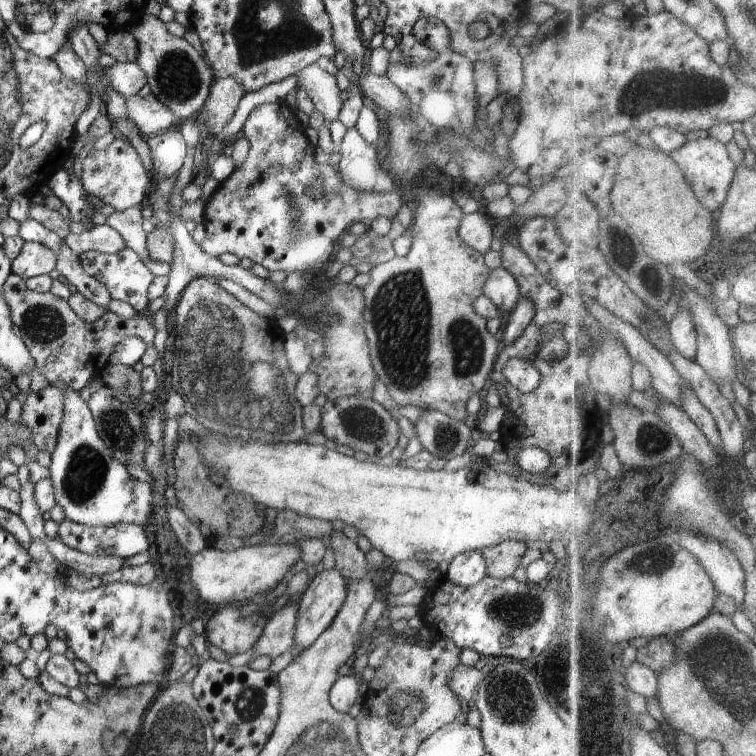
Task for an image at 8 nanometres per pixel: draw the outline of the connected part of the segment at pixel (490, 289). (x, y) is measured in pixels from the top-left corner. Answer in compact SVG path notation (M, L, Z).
M502 267L490 270L490 276L483 286L483 294L498 306L504 317L513 310L521 296L516 279Z

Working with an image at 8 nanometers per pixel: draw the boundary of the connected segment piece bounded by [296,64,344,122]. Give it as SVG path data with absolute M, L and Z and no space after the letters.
M320 65L306 66L296 72L298 85L304 88L314 104L314 108L324 116L326 120L334 122L338 120L338 114L342 108L340 89L336 85L335 74L330 74Z

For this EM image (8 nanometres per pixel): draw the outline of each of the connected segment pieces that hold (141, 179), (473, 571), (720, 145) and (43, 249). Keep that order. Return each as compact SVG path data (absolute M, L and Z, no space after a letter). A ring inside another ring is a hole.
M116 133L115 139L104 150L91 152L81 162L82 176L80 178L85 192L99 198L104 204L113 206L116 211L144 204L153 189L155 179L146 170L142 159L129 141Z
M466 551L455 556L448 566L447 577L458 586L474 586L486 577L486 563L479 551Z
M716 137L688 141L682 148L675 150L671 155L681 164L686 178L693 185L698 198L717 214L730 198L730 189L733 187L737 175L737 164L730 156L730 148Z
M32 241L24 242L20 254L11 260L11 271L24 280L48 275L56 266L57 254L47 246Z

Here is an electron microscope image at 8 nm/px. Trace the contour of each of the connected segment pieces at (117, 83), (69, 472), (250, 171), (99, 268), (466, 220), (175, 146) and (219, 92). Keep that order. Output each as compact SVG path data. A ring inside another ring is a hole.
M116 62L110 68L104 68L106 80L110 86L125 97L131 97L146 85L147 78L145 72L134 62Z
M56 382L55 385L64 390L64 410L48 469L56 502L62 506L65 518L89 527L118 523L148 525L154 510L150 483L132 477L127 466L114 458L112 450L102 442L92 411L80 393L64 382Z
M286 101L264 103L253 108L241 130L250 143L246 160L205 201L203 225L206 235L200 248L212 258L230 252L240 259L249 258L254 264L260 264L270 272L284 270L291 274L300 270L304 274L307 269L324 271L338 248L344 231L357 221L370 222L380 216L393 220L403 204L403 198L396 192L376 194L354 190L342 180L337 165L331 166L328 162L316 163L315 146L306 137L305 128ZM319 179L323 180L322 198L312 199L307 194L307 188L312 190L312 182Z
M128 247L121 250L118 254L88 251L80 254L80 259L84 272L88 276L93 276L98 282L102 282L108 289L112 300L121 300L130 304L138 314L146 313L147 307L151 302L148 299L148 286L150 286L150 282L155 276L136 252Z
M476 211L464 214L460 220L458 234L476 252L484 255L490 250L493 238L492 226L486 219L485 213Z
M170 128L153 137L144 138L144 135L141 137L150 148L150 159L159 176L170 178L184 166L188 156L188 146L178 130Z
M232 76L213 81L208 98L198 113L199 119L204 121L201 126L204 138L218 136L228 126L242 96L246 93L244 86Z

